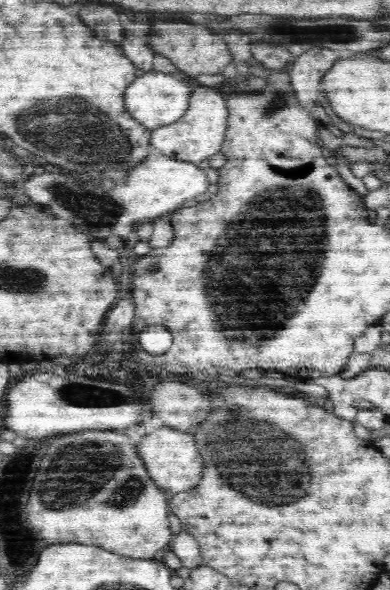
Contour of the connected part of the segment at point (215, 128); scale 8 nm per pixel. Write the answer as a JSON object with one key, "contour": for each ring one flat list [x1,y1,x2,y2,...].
{"contour":[[194,86,190,97,187,98,186,112,182,118,172,124,150,130,148,138,152,151,198,165,221,151,226,122,227,108,222,95,212,88]]}

